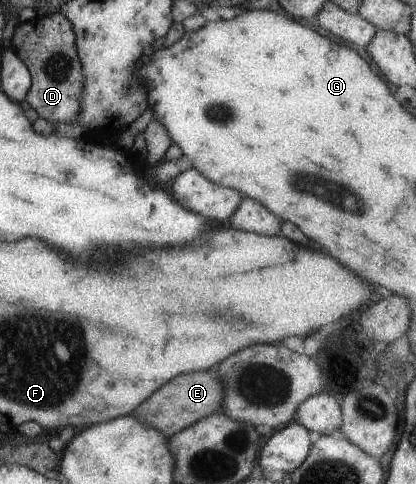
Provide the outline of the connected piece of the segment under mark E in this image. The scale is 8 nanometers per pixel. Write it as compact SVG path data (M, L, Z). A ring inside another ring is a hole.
M211 368L171 378L141 401L129 414L134 415L143 425L158 430L164 437L169 438L208 414L220 410L221 401L222 385L216 378L215 368Z

